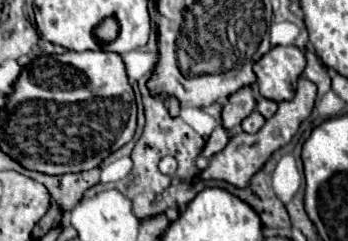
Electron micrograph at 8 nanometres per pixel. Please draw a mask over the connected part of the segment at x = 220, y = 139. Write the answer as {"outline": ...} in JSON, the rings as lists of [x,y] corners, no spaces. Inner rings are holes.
{"outline":[[[219,125],[219,127],[209,135],[209,139],[205,141],[203,151],[201,151],[201,157],[213,157],[215,153],[219,153],[219,151],[227,145],[227,141],[229,141],[229,135],[227,135],[227,131]]]}

